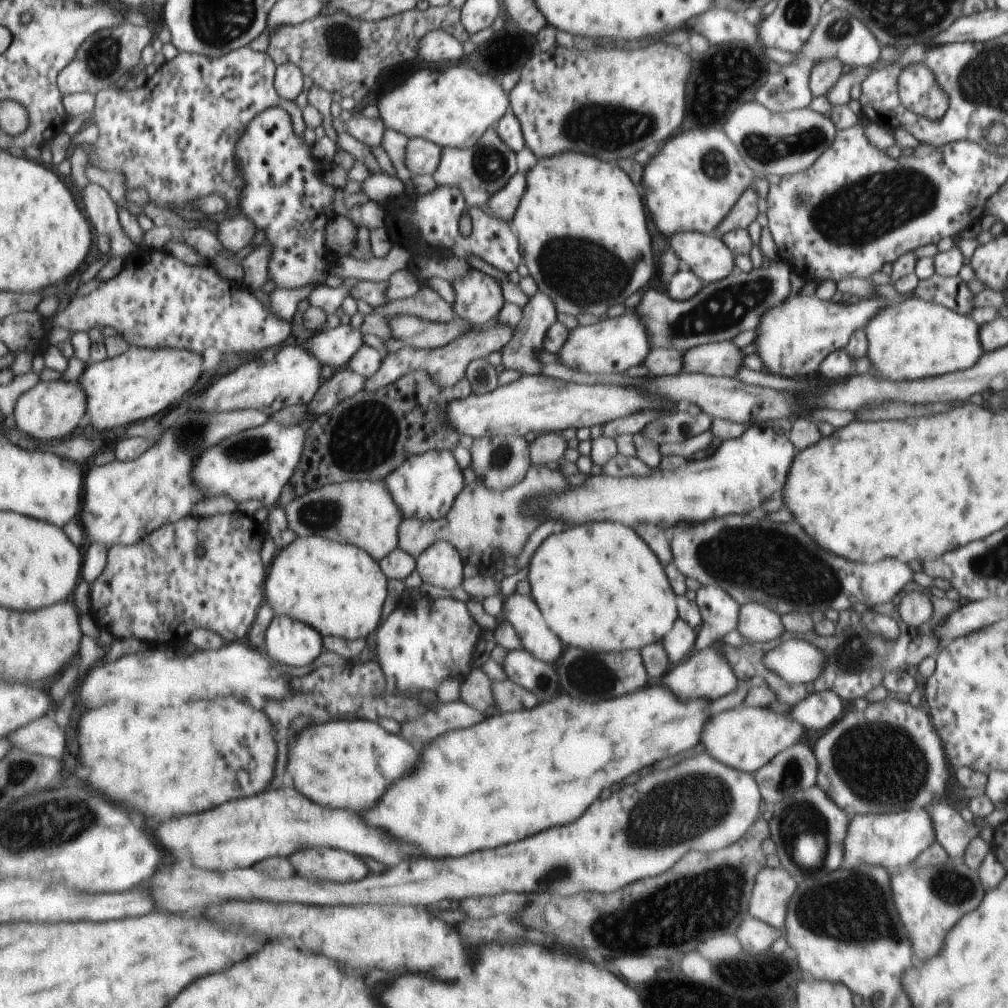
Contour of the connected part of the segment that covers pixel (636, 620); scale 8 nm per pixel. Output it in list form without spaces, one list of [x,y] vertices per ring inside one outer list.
[[[588,522],[564,527],[545,538],[529,560],[529,598],[543,606],[547,626],[563,638],[563,648],[575,647],[597,652],[619,652],[659,643],[670,632],[677,618],[677,596],[665,578],[661,560],[627,526],[618,522]]]

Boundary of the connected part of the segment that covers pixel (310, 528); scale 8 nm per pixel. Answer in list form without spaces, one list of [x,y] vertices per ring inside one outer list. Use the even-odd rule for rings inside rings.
[[[383,479],[375,482],[353,480],[335,486],[323,486],[281,508],[285,512],[288,529],[298,537],[323,535],[335,542],[359,547],[376,560],[386,557],[398,546],[398,526],[403,518]]]

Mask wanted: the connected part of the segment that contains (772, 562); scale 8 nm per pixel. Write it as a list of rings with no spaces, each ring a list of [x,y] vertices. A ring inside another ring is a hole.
[[[735,514],[727,515],[727,518],[713,518],[711,522],[694,524],[695,526],[691,526],[691,522],[683,522],[683,526],[675,526],[675,530],[671,530],[673,536],[670,538],[669,546],[672,563],[684,577],[693,578],[701,585],[721,588],[739,606],[748,602],[758,602],[765,604],[778,615],[791,612],[823,613],[829,609],[839,612],[850,609],[857,602],[870,608],[875,604],[889,602],[903,586],[907,586],[913,580],[911,568],[893,558],[875,564],[857,564],[831,556],[829,552],[817,548],[795,522],[777,524],[769,518],[757,520],[745,514]]]

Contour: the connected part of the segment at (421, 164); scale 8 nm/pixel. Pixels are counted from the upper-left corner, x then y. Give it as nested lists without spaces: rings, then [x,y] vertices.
[[[410,138],[404,150],[405,168],[414,175],[433,174],[441,158],[441,147],[424,138]]]

